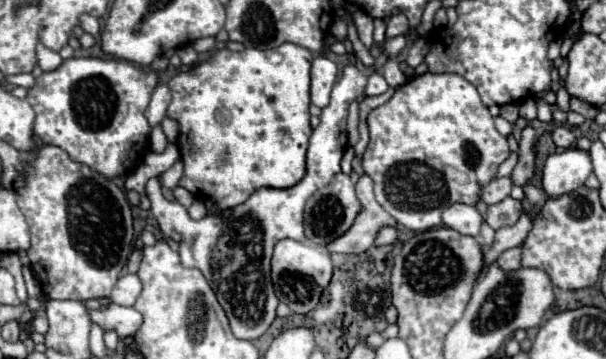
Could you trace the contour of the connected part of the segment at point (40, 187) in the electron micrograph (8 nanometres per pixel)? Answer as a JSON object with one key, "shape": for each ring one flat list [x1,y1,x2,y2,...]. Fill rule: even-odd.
{"shape":[[44,144,34,150,34,160,26,166,26,182,22,188,16,188,16,200,30,228,32,246,28,258,44,296,52,300,80,302,108,296,132,254,132,214,124,190,118,188,114,180,94,172,90,166,72,160,62,148]]}

